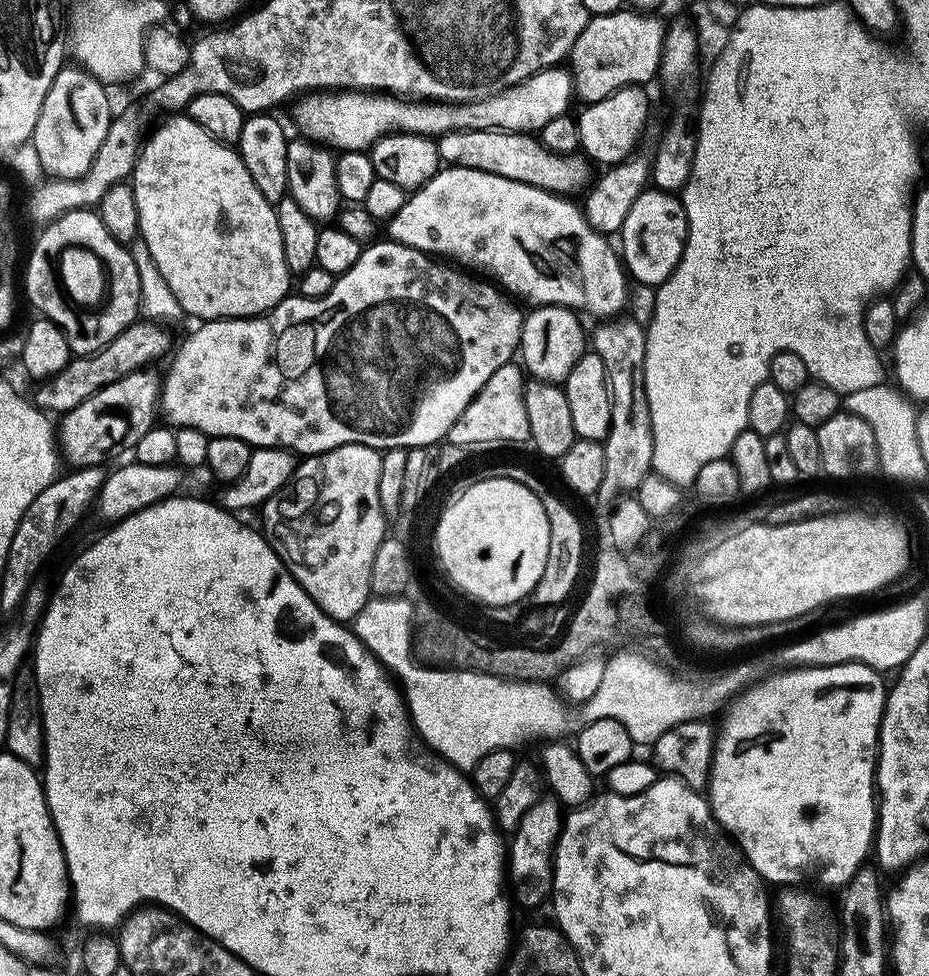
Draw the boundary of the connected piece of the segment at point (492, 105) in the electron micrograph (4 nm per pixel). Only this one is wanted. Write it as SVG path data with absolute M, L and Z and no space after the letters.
M560 66L543 68L525 80L496 90L504 92L484 96L481 100L468 100L465 104L435 104L432 100L411 104L408 98L396 94L369 94L364 90L324 90L319 94L304 94L296 104L296 124L300 127L301 137L321 146L349 152L371 149L380 137L393 132L412 132L415 136L429 138L439 138L445 132L491 128L502 132L536 134L546 126L546 122L565 115L569 111L568 103L574 100L569 73L562 69Z

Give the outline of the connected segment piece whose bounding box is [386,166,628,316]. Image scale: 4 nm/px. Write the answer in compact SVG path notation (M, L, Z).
M444 166L405 199L398 214L387 221L387 235L397 244L417 248L420 252L455 262L465 269L477 268L480 271L477 273L491 278L505 293L513 297L521 296L529 300L529 305L581 310L587 304L592 304L594 313L611 315L611 311L620 307L628 296L628 288L624 285L626 272L621 257L614 248L612 253L611 246L604 241L607 239L595 232L584 219L583 211L577 205L575 208L568 200L571 199L535 188L526 182L502 178L498 174L473 168Z

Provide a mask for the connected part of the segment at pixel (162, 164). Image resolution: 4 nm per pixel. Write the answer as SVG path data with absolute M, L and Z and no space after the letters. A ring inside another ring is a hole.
M186 114L165 120L168 121L152 137L147 137L130 177L143 247L150 250L154 266L158 266L179 311L197 316L197 321L243 318L269 312L290 292L290 273L283 256L282 233L275 207L269 204L262 190L258 190L235 147L213 138Z

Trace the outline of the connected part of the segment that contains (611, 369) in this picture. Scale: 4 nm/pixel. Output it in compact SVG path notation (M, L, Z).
M624 316L621 320L605 319L590 332L590 348L602 358L604 374L608 381L608 394L612 397L612 425L608 436L602 441L606 454L606 474L602 474L602 486L598 500L609 506L621 498L635 493L636 488L652 472L652 423L648 399L644 389L644 355L646 354L646 331L643 323Z

